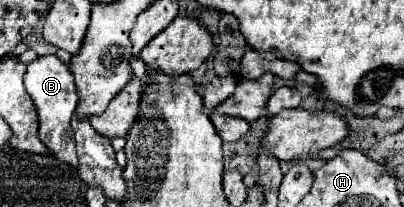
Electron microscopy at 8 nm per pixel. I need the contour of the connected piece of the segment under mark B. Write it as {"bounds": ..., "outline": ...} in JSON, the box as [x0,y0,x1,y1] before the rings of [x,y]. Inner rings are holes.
{"bounds":[26,56,78,166],"outline":[[[38,56],[28,64],[26,70],[26,92],[32,98],[36,112],[38,112],[38,126],[40,126],[40,140],[48,146],[48,150],[62,162],[78,166],[76,148],[74,148],[74,134],[70,128],[70,118],[74,114],[78,94],[74,86],[74,76],[68,66],[58,56]]]}

